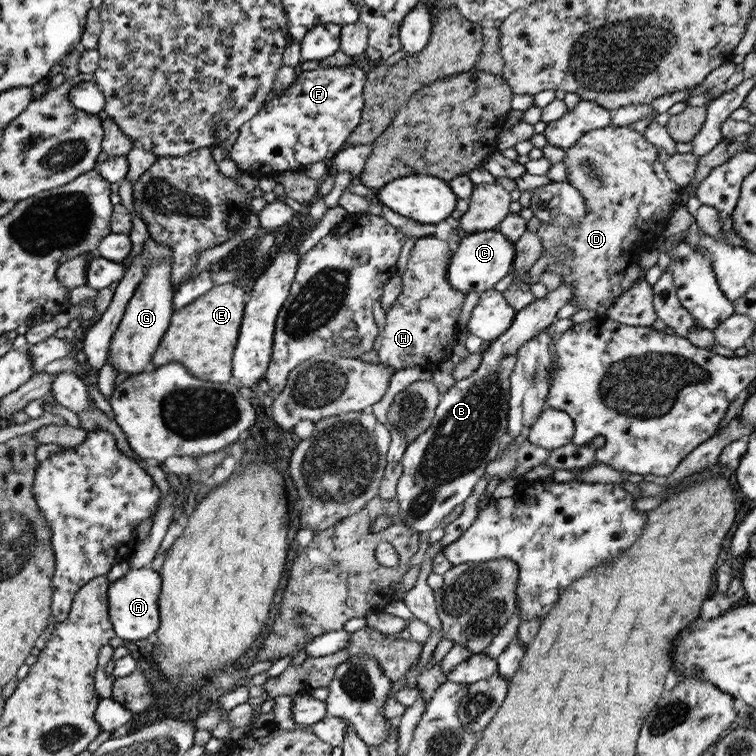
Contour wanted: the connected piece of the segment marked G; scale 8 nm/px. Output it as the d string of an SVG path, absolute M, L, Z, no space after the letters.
M160 262L150 264L144 280L136 288L136 292L114 332L108 350L108 364L112 364L120 374L134 375L150 369L152 357L157 352L163 340L164 334L171 326L171 319L174 315L175 286L172 284L172 262Z

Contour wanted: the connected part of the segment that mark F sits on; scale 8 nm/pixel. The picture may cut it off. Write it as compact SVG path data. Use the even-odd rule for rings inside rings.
M357 64L302 71L292 85L278 87L276 96L268 104L264 104L250 123L243 125L238 140L229 152L231 160L241 172L258 176L272 176L275 172L304 169L307 165L324 159L330 162L334 155L345 148L348 136L359 126L365 102L365 83L365 69Z

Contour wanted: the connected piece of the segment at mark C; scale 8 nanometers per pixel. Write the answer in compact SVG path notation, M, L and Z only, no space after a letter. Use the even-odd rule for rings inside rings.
M490 229L471 233L462 238L458 249L451 253L451 266L448 266L448 283L452 288L467 294L492 289L512 270L512 260L516 256L515 244L504 233Z

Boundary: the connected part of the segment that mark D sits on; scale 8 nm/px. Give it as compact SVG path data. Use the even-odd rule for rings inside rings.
M609 125L586 132L566 152L562 160L568 168L566 182L582 193L588 213L578 226L572 228L542 224L538 229L542 239L540 257L544 250L548 256L555 255L557 244L568 245L571 254L559 257L559 262L566 265L566 270L558 272L558 262L554 262L546 266L544 271L556 272L562 276L562 283L572 283L574 296L568 303L574 304L578 310L590 309L604 315L616 299L646 273L640 262L624 262L630 260L630 244L644 242L650 238L650 234L654 234L646 230L648 222L668 222L669 215L683 205L685 189L668 178L664 163L658 161L657 148L629 127Z

